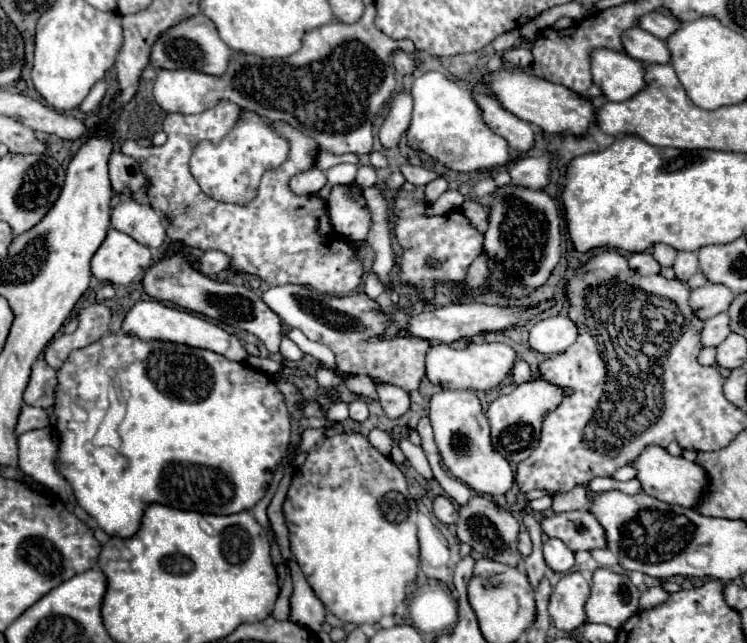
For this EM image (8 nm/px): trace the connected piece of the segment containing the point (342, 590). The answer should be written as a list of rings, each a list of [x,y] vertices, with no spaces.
[[[336,434],[336,436],[328,436],[324,438],[324,442],[310,450],[306,456],[306,462],[294,472],[292,476],[292,484],[288,488],[286,500],[282,504],[282,512],[286,518],[286,526],[290,532],[290,550],[294,554],[294,560],[298,562],[298,566],[302,568],[302,574],[306,576],[308,584],[312,586],[312,590],[316,592],[316,596],[322,600],[322,604],[326,606],[328,612],[336,614],[342,622],[346,624],[376,624],[382,616],[386,614],[394,614],[396,606],[404,600],[406,596],[406,584],[416,580],[418,574],[418,536],[416,536],[416,504],[408,494],[408,484],[406,484],[406,476],[402,474],[402,470],[386,456],[382,456],[364,434]]]

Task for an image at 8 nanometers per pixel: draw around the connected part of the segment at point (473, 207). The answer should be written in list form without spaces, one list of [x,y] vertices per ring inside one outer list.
[[[466,200],[466,202],[462,204],[460,212],[470,220],[470,226],[472,226],[472,228],[476,228],[478,232],[486,234],[486,230],[488,230],[488,216],[486,216],[486,210],[484,210],[478,202]]]

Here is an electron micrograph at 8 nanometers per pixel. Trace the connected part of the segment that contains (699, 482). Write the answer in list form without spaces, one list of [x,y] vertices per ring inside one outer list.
[[[648,446],[634,462],[634,466],[638,468],[638,480],[642,482],[646,494],[668,504],[678,504],[682,508],[696,508],[710,484],[708,472],[702,466],[698,466],[696,462],[688,462],[684,458],[674,458],[664,448],[658,446]]]

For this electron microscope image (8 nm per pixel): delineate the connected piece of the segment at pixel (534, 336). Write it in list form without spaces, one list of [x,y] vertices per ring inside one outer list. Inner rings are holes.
[[[568,316],[540,320],[530,330],[530,348],[542,354],[560,354],[576,342],[576,324]]]

